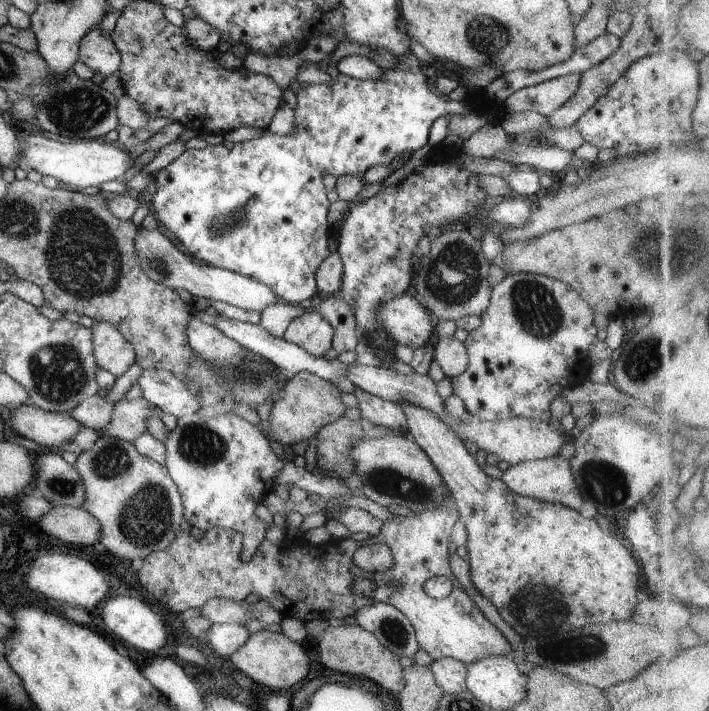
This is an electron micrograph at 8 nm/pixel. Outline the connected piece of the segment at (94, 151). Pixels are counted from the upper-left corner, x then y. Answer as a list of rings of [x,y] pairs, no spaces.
[[[17,127],[16,132],[23,148],[23,156],[19,164],[27,170],[37,170],[40,174],[50,175],[58,182],[68,184],[74,190],[99,186],[108,180],[122,180],[128,169],[134,165],[133,158],[126,149],[118,143],[111,143],[104,138],[77,139],[76,142],[62,143],[55,137],[50,138],[46,134],[30,134],[28,128]]]

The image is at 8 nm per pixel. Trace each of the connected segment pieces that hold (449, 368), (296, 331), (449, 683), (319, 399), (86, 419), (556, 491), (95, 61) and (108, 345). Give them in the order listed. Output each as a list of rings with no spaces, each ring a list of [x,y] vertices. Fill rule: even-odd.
[[[454,335],[436,338],[434,360],[440,364],[446,377],[452,380],[461,375],[469,363],[465,344]]]
[[[310,309],[290,322],[283,337],[319,357],[333,347],[333,336],[330,323],[318,311]]]
[[[444,657],[431,662],[435,681],[445,693],[458,694],[467,689],[465,681],[467,665],[452,657]]]
[[[299,372],[287,380],[282,388],[282,398],[277,400],[271,409],[269,425],[262,420],[259,424],[259,427],[264,426],[262,431],[264,434],[266,432],[270,434],[267,437],[270,442],[282,441],[291,446],[301,440],[312,440],[322,427],[344,418],[346,414],[347,408],[339,394],[341,391],[333,383],[319,376],[309,372]]]
[[[96,394],[77,404],[71,413],[81,425],[100,431],[110,424],[115,404],[108,397]]]
[[[559,454],[547,459],[526,461],[512,465],[503,472],[501,479],[516,494],[541,501],[560,503],[577,511],[585,498],[576,484],[571,462]]]
[[[99,27],[90,29],[81,40],[79,60],[86,63],[95,73],[102,76],[116,74],[121,56],[109,36],[100,34]]]
[[[98,321],[91,328],[98,366],[114,376],[122,376],[135,363],[135,348],[110,323]]]

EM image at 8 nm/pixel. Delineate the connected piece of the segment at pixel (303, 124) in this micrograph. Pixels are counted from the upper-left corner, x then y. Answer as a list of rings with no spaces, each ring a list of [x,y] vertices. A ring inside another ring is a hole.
[[[411,50],[409,53],[396,58],[396,62],[396,68],[391,70],[382,69],[381,75],[375,79],[358,80],[339,73],[339,75],[331,77],[331,80],[327,83],[301,83],[300,89],[295,93],[297,100],[294,108],[294,130],[290,134],[281,136],[268,133],[249,141],[237,139],[234,147],[230,148],[230,150],[226,149],[223,144],[207,145],[204,149],[186,149],[176,160],[154,173],[156,193],[147,196],[146,203],[154,206],[156,220],[160,220],[160,224],[164,224],[176,236],[178,242],[186,248],[184,251],[194,260],[256,279],[258,282],[273,289],[274,294],[284,303],[302,304],[304,300],[310,301],[318,291],[315,272],[322,264],[322,261],[328,258],[331,253],[328,250],[328,218],[326,218],[331,203],[326,198],[328,190],[325,189],[324,183],[322,183],[322,176],[326,176],[326,174],[332,174],[336,178],[342,175],[363,176],[371,166],[388,165],[400,153],[406,151],[414,152],[420,150],[422,146],[426,146],[430,127],[440,116],[463,115],[472,111],[470,106],[464,101],[452,101],[447,97],[434,94],[430,90],[430,86],[428,86],[428,80],[422,73],[421,62]]]

